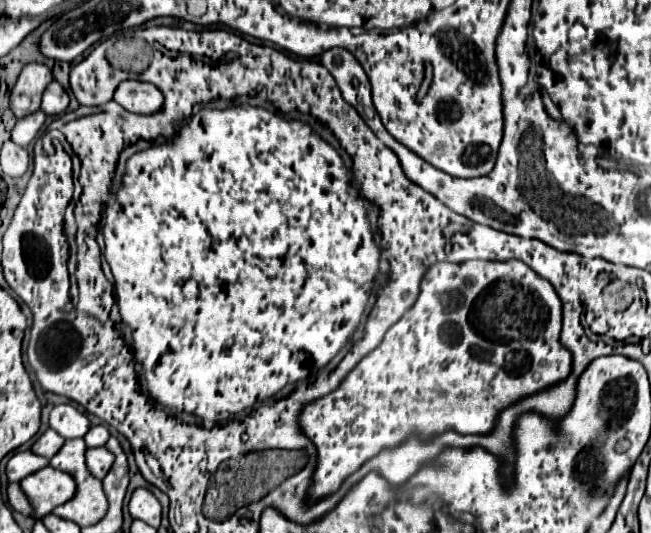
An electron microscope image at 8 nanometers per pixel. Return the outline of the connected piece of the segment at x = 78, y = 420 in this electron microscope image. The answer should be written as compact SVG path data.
M59 404L59 406L55 406L51 410L49 426L59 436L63 436L65 440L69 440L69 438L81 438L81 436L85 436L85 432L91 428L91 422L75 406L71 406L71 404Z

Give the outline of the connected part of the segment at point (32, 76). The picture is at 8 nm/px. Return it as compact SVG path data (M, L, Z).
M27 64L11 90L11 110L17 118L25 118L39 110L41 94L53 80L51 70L43 64Z

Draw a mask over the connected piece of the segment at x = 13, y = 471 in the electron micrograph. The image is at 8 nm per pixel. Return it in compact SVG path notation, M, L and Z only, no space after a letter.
M21 450L21 452L15 452L9 462L7 462L7 480L9 482L19 482L21 478L29 476L33 470L41 470L43 466L47 466L49 460L33 454L31 450Z

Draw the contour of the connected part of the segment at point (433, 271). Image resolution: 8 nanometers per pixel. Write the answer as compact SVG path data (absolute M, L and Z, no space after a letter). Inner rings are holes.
M469 260L469 262L461 262L461 264L449 264L449 262L433 264L423 276L421 294L419 294L417 302L413 304L413 308L409 312L405 312L405 316L399 322L395 322L387 330L383 342L351 370L351 374L343 380L343 384L335 392L305 406L305 410L299 418L299 424L301 424L303 432L307 434L307 438L317 446L317 452L319 452L319 464L317 464L317 470L313 476L313 488L309 490L309 498L317 500L317 496L327 496L327 494L335 492L351 472L355 472L365 460L373 458L381 448L391 448L391 446L403 442L413 432L419 432L419 434L425 432L423 424L427 424L427 434L423 434L421 438L427 438L445 428L455 428L461 434L485 434L489 428L493 428L493 420L501 408L505 408L507 404L511 404L523 396L529 396L541 388L547 388L547 386L555 384L557 380L563 380L569 374L571 352L567 352L567 348L563 348L559 344L559 332L561 332L561 300L559 300L557 292L553 290L553 286L547 280L539 278L523 262L519 262L519 260L507 260L507 262ZM429 424L447 424L447 426L443 426L439 430Z

